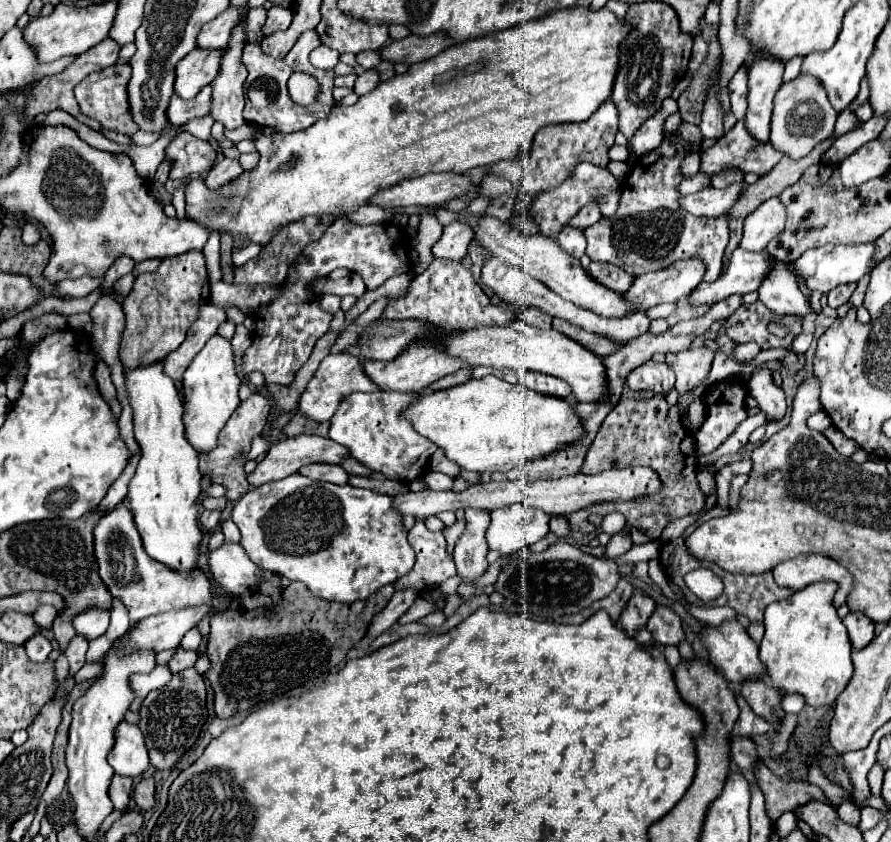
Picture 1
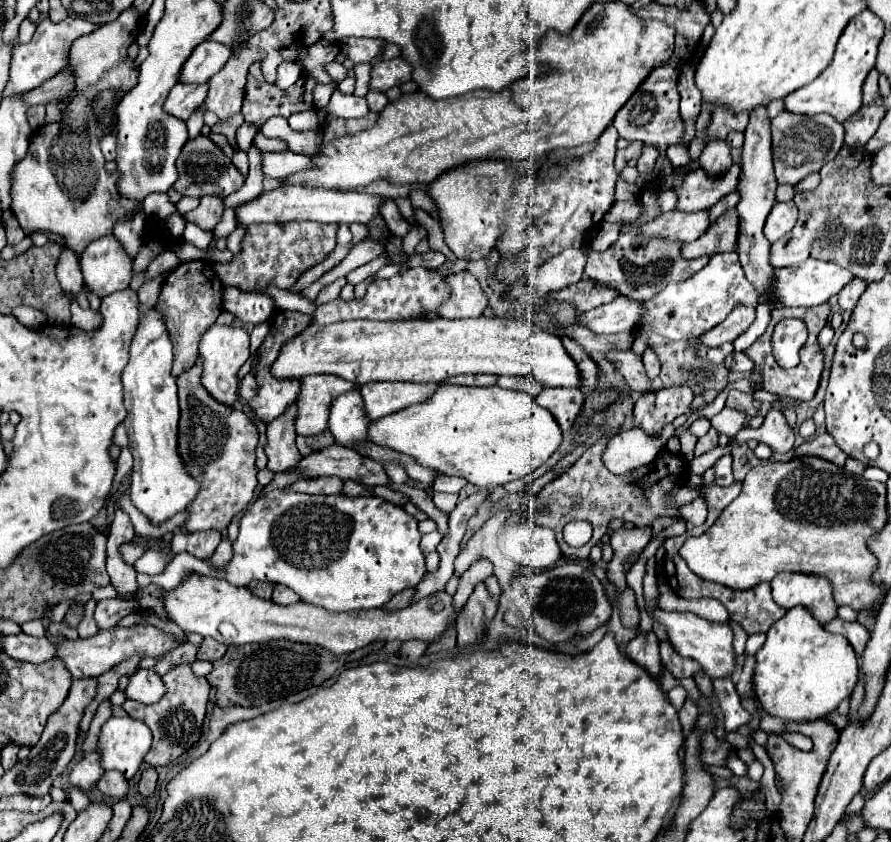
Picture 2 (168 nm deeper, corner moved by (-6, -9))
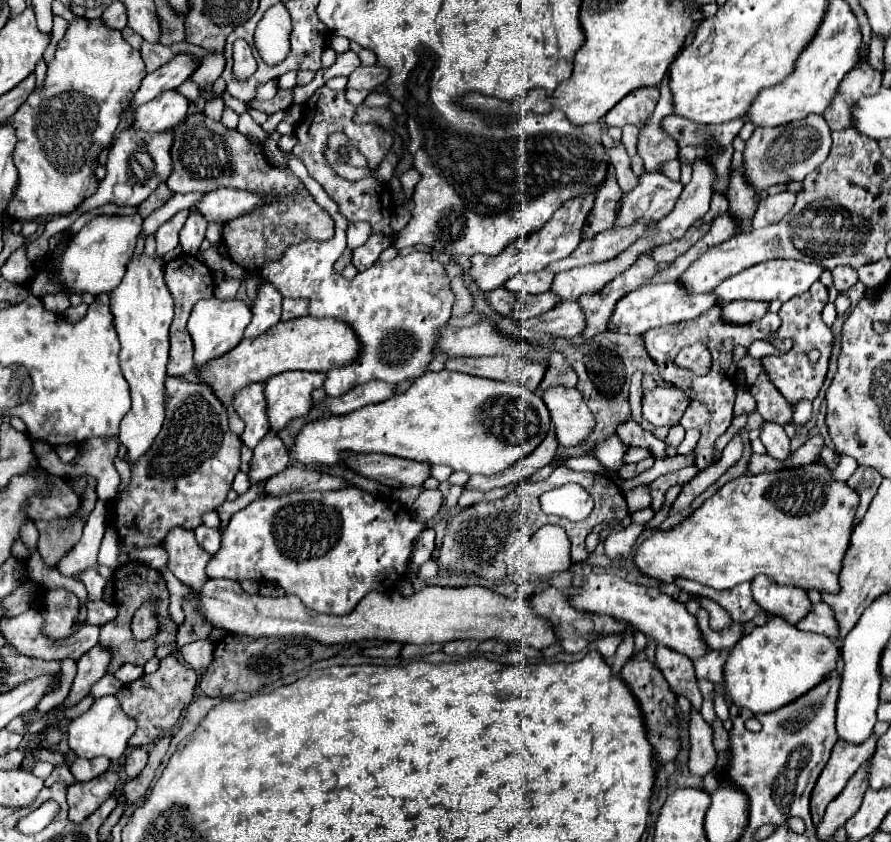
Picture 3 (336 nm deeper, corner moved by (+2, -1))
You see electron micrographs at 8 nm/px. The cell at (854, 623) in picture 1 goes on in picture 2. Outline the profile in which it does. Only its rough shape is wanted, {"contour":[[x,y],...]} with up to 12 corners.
{"contour":[[836,617],[826,623],[830,633],[842,633],[858,655],[868,643],[870,631],[858,621]]}

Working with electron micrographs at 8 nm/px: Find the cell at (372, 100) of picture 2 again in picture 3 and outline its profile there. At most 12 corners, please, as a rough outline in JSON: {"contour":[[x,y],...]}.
{"contour":[[376,91],[364,99],[368,107],[388,107],[388,93]]}

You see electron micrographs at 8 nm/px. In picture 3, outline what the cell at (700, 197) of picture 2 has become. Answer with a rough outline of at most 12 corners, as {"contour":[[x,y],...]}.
{"contour":[[644,173],[620,201],[616,227],[660,221],[684,185]]}

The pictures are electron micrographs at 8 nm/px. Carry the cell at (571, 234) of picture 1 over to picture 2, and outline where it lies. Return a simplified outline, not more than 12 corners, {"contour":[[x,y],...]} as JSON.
{"contour":[[566,249],[544,263],[532,283],[538,295],[582,279],[584,249]]}

